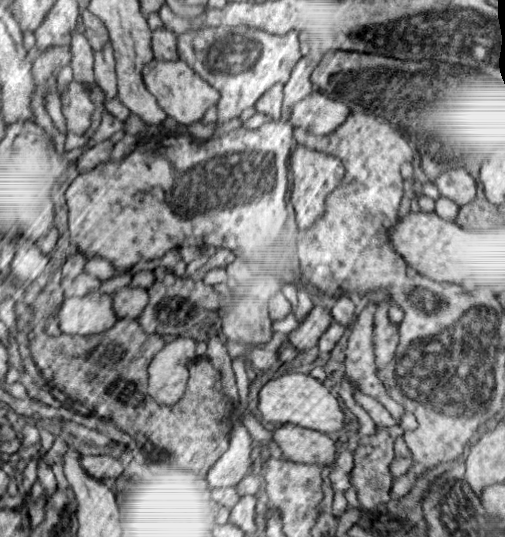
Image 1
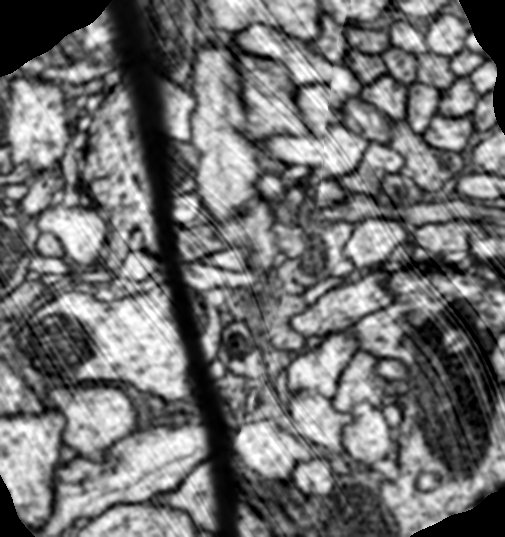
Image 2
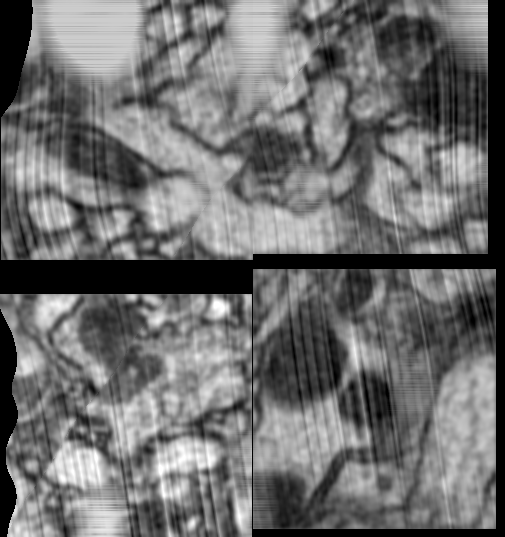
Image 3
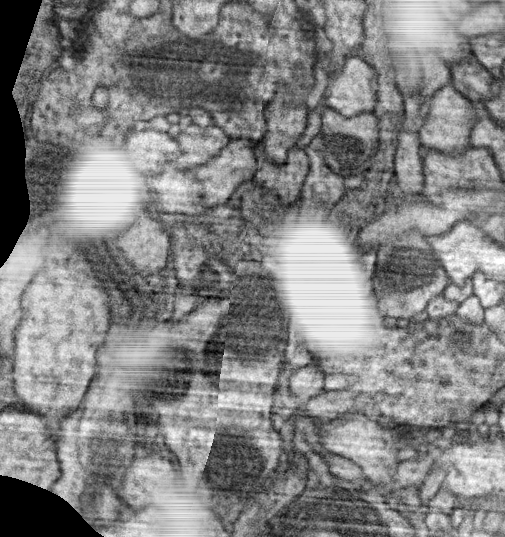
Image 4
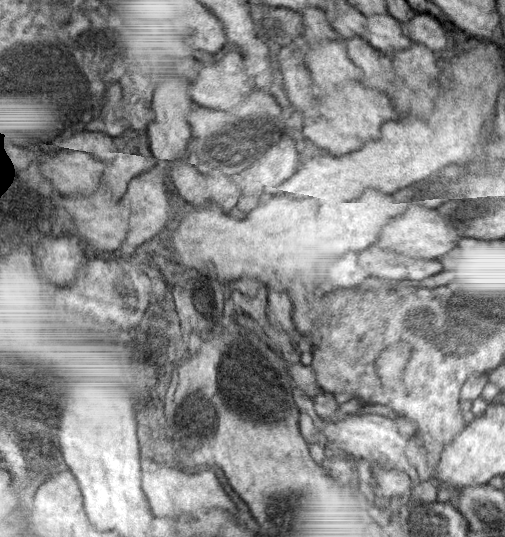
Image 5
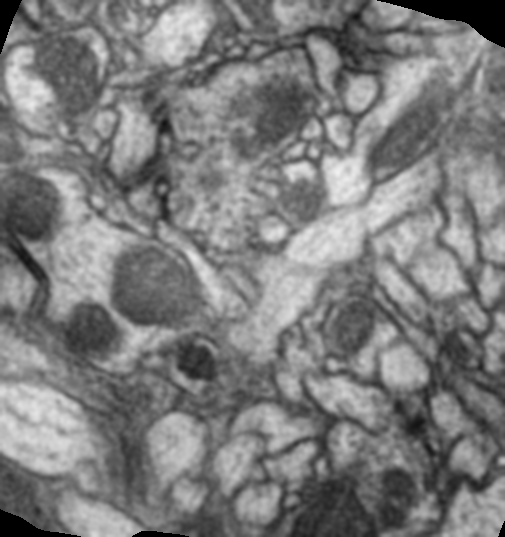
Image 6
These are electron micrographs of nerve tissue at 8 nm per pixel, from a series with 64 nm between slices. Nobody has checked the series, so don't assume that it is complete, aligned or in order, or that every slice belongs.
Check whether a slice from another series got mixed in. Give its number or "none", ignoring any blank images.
1

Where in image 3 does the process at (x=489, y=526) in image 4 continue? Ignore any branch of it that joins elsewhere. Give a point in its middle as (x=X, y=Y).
(x=30, y=465)

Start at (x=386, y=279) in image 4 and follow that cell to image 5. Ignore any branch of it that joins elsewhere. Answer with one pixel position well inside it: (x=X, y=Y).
(x=390, y=266)

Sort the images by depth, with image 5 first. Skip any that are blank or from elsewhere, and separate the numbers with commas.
5, 3, 6, 2, 4

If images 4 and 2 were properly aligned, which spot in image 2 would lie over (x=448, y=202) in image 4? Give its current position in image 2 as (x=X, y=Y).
(x=225, y=110)

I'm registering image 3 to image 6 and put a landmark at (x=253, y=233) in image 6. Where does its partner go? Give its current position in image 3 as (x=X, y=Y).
(x=229, y=325)

